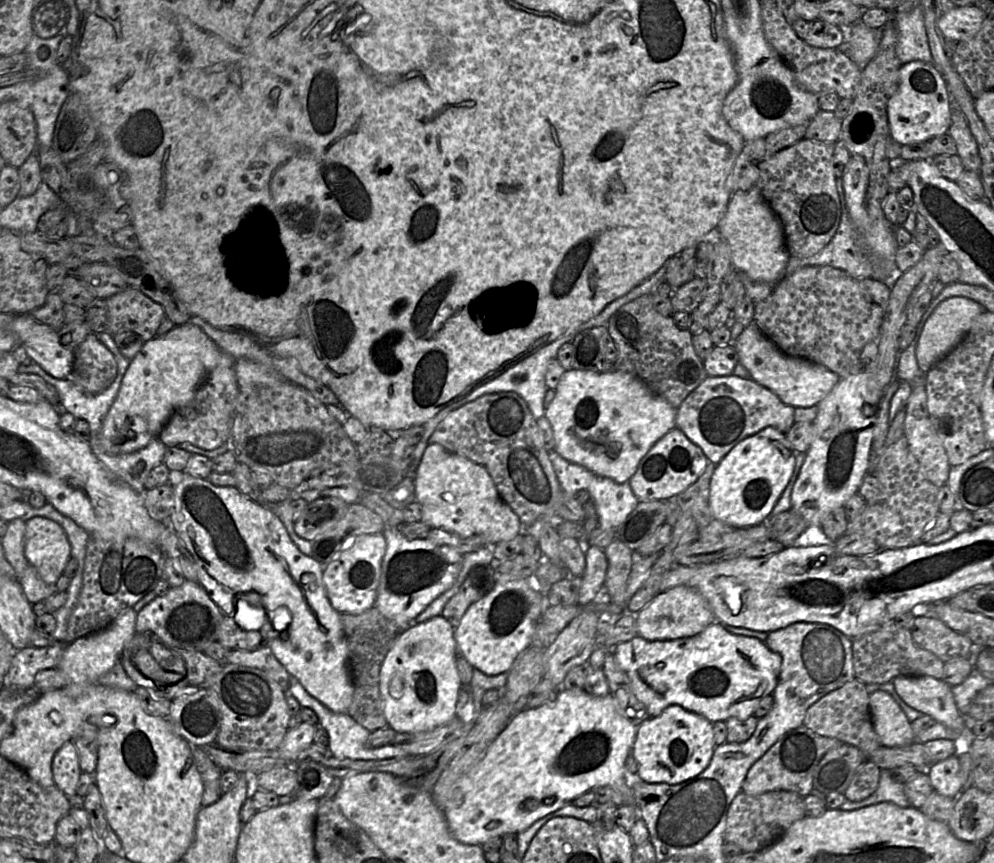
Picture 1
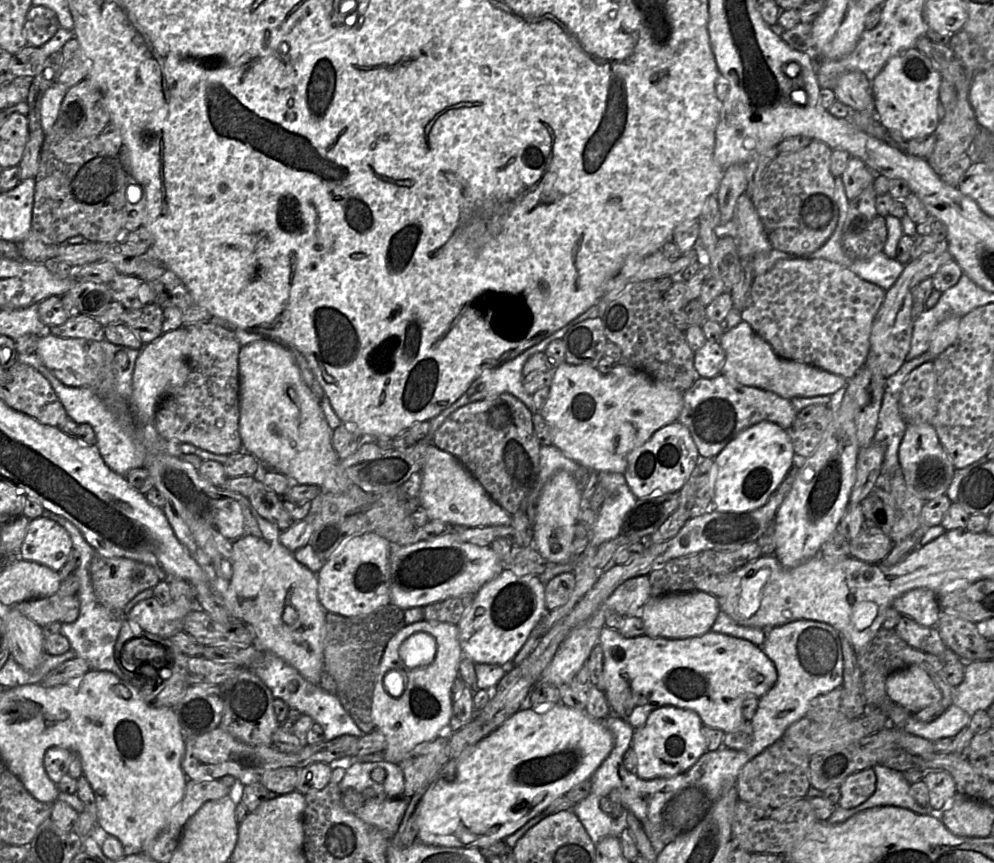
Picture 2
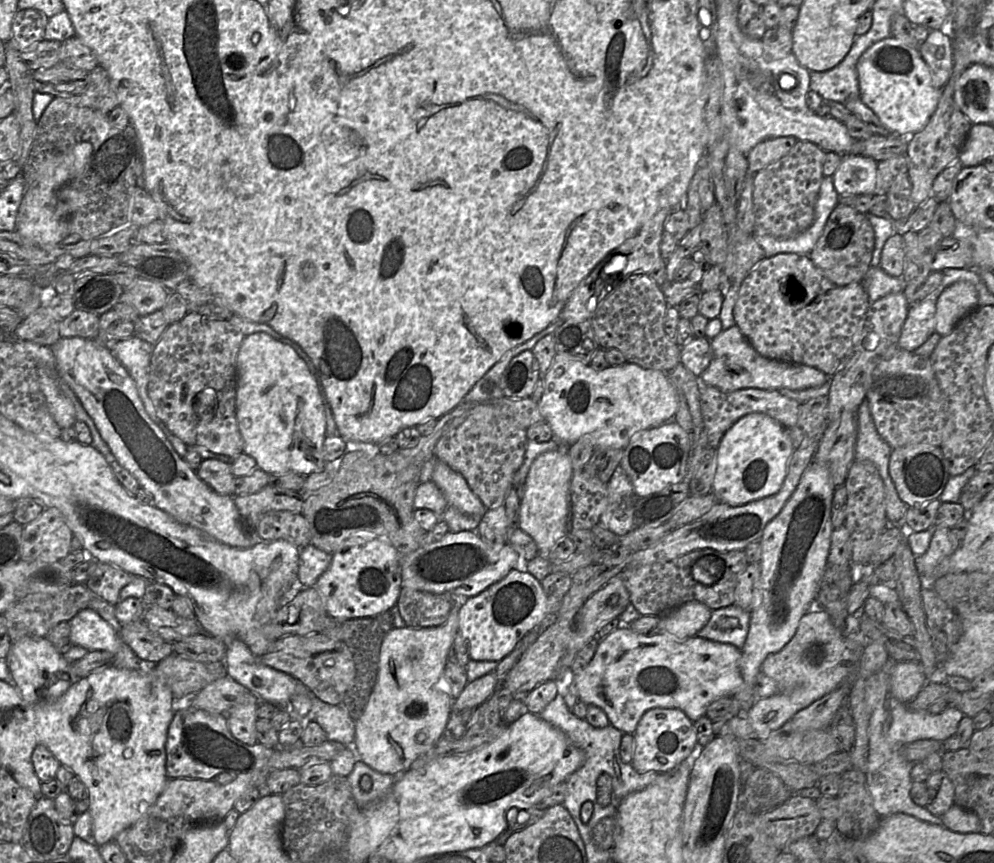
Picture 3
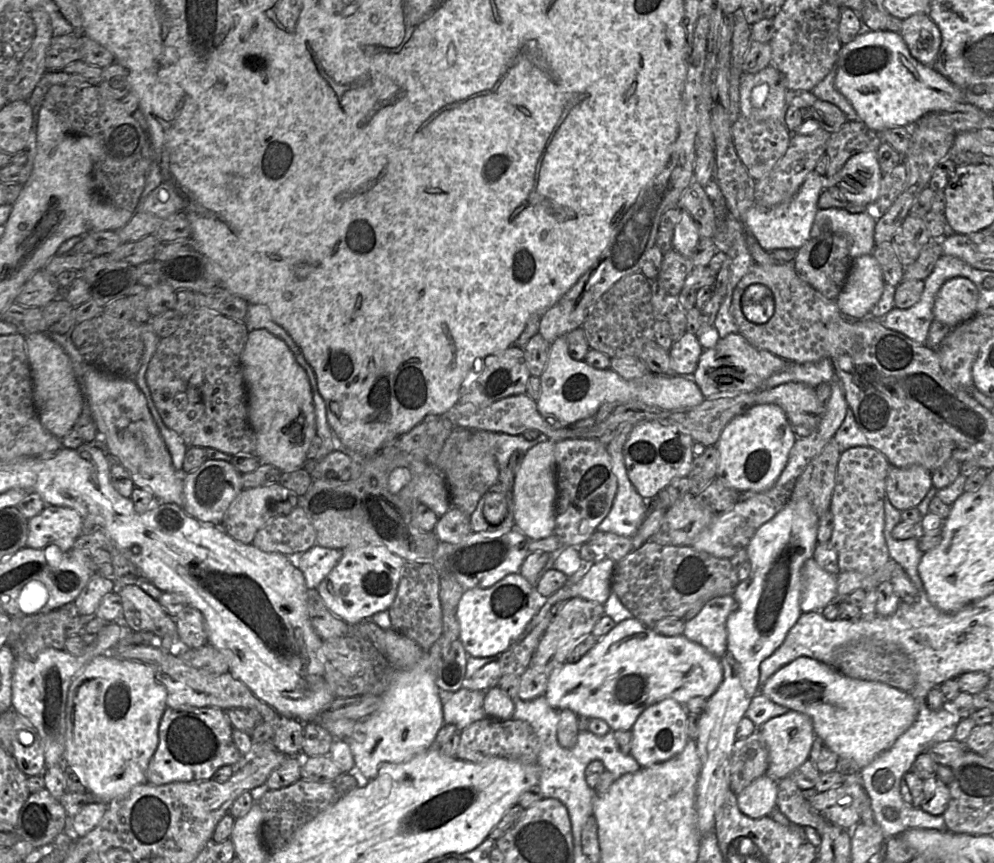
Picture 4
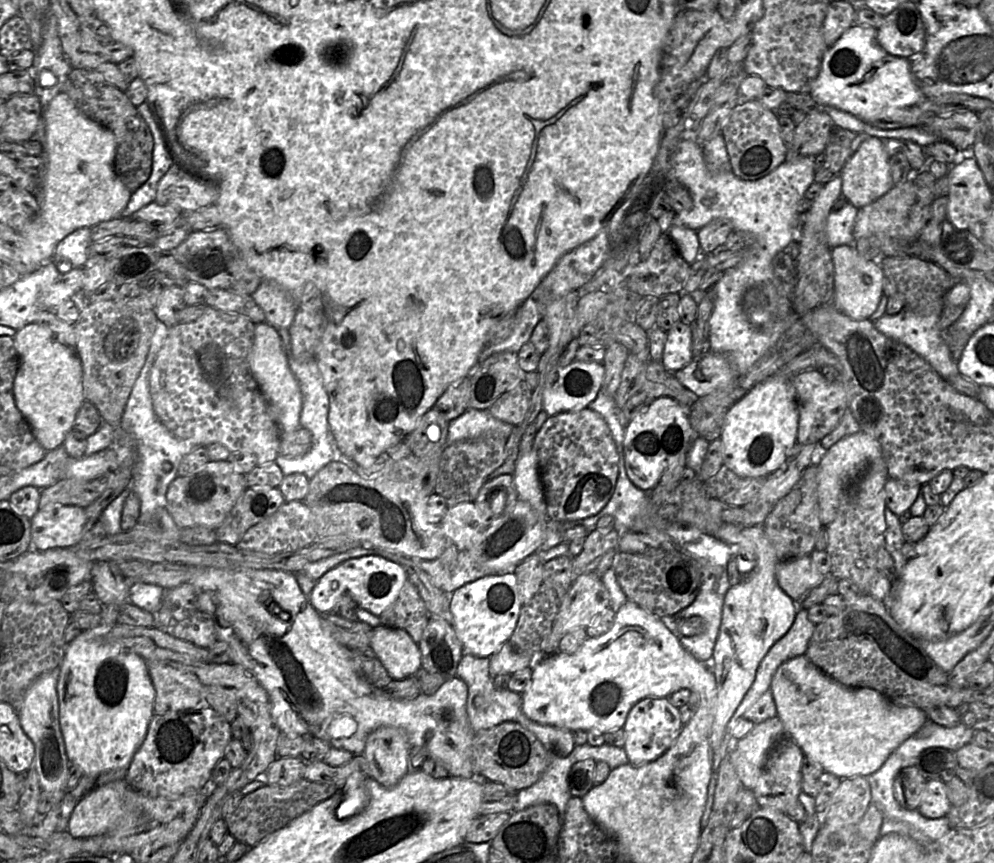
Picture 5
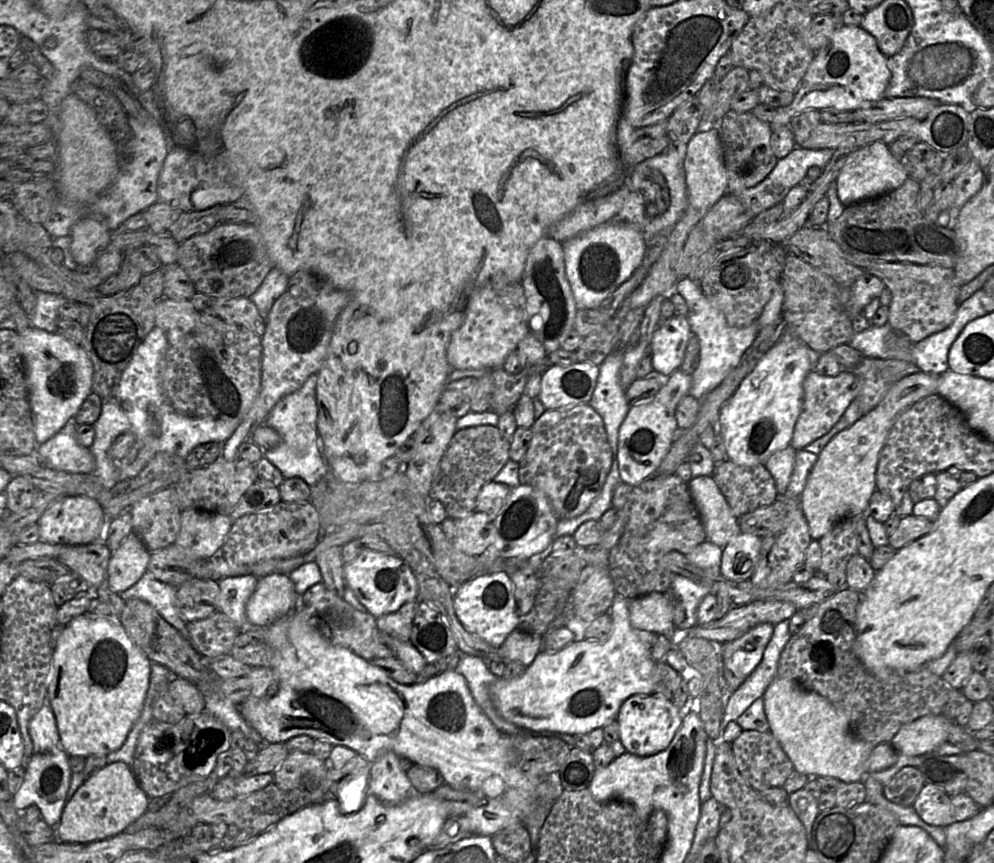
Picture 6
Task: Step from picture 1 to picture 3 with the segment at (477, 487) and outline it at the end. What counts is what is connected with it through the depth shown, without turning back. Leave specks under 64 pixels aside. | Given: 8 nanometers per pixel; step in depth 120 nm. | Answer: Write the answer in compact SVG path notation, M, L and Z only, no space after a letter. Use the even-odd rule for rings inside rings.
M437 460L431 480L442 491L449 506L478 517L488 510L473 493L465 478L446 463Z

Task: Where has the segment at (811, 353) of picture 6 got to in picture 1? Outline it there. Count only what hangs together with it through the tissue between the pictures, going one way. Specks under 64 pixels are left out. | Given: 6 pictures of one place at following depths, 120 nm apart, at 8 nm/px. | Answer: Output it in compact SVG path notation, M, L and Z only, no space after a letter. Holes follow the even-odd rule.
M766 427L740 441L716 465L711 478L709 505L713 518L734 529L766 521L791 479L796 452L786 434L774 427Z

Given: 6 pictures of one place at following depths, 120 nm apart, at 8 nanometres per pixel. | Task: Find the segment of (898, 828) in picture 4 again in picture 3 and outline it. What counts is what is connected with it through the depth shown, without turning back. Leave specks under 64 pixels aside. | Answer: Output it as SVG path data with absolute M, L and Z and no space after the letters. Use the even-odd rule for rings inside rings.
M890 694L880 708L873 711L870 720L867 769L865 774L872 805L880 819L893 814L904 813L926 823L943 825L940 817L931 814L925 807L918 806L912 801L910 797L910 789L913 782L911 779L911 768L914 763L906 761L900 755L899 749L904 744L920 740L945 741L949 737L956 735L958 725L963 716L964 714L956 707L949 707L940 714L931 714L927 710L913 710L908 703L902 703Z

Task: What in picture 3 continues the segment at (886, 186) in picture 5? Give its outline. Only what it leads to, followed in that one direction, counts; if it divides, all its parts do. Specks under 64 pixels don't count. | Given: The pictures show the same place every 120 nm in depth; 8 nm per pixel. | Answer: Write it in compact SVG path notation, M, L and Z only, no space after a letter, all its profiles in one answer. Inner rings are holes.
M844 154L832 180L840 196L874 194L878 190L878 161L868 156Z

